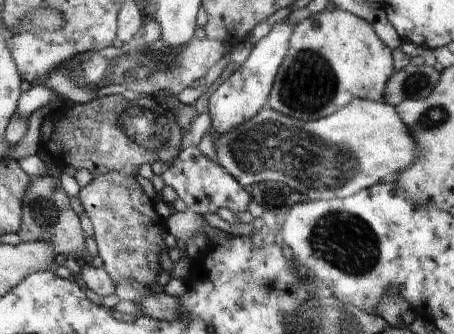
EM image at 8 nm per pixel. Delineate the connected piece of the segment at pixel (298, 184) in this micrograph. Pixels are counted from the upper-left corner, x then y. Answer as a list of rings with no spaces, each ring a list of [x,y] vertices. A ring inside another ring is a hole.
[[[355,98],[348,106],[344,106],[344,110],[338,110],[336,114],[316,122],[300,122],[282,116],[266,104],[255,117],[243,125],[236,126],[228,134],[216,136],[215,150],[219,165],[245,188],[258,182],[278,180],[306,194],[310,200],[351,197],[377,183],[395,182],[396,174],[408,170],[412,162],[416,162],[416,140],[412,138],[412,134],[408,134],[408,126],[404,124],[395,107],[385,102],[361,98]]]

